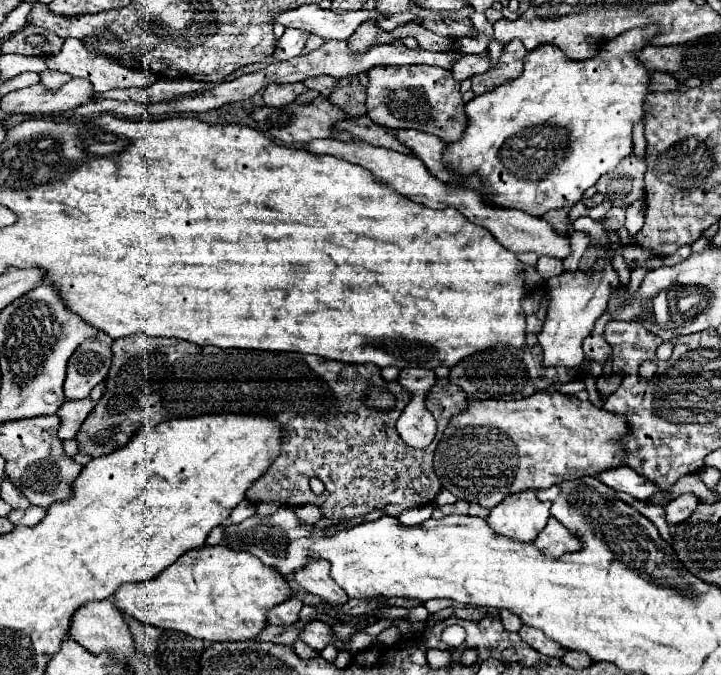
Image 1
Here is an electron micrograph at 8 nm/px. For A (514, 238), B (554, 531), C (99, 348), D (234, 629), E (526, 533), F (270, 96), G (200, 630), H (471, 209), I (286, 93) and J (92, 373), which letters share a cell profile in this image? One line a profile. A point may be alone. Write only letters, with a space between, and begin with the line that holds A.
A H
B
C J
D G
E
F I

